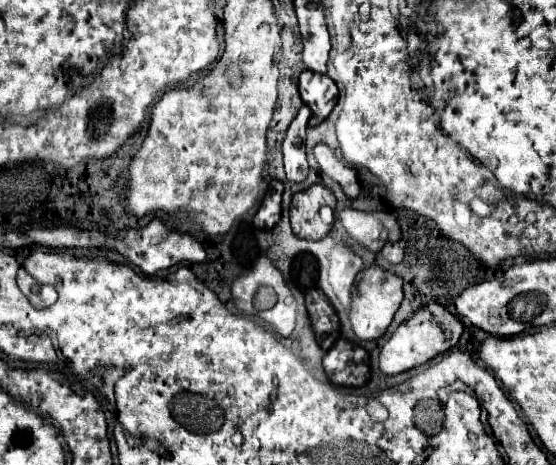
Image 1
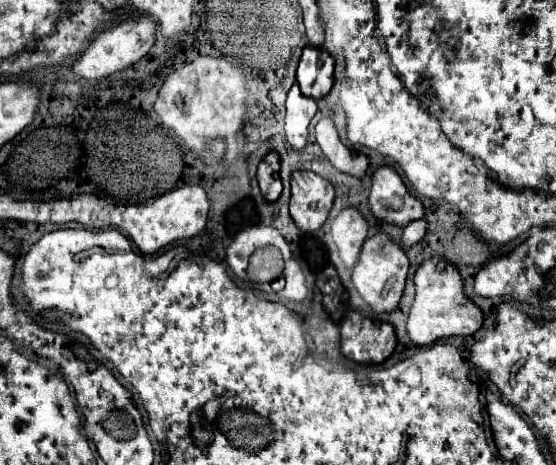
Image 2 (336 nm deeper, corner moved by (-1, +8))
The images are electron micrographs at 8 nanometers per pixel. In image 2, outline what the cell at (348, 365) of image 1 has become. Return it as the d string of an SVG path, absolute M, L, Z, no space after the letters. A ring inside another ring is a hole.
M351 312L341 328L341 352L361 364L381 364L395 348L395 332L387 322L375 322Z

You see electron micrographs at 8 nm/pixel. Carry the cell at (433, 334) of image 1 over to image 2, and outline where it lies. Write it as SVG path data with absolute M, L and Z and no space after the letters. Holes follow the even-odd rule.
M431 258L423 262L415 272L415 300L407 316L407 336L413 344L433 344L439 338L471 336L483 324L483 312L463 294L463 282L451 262L443 258Z

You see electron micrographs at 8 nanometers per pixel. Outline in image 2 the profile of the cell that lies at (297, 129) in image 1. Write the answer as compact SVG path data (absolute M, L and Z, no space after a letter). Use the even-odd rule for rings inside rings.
M293 84L287 94L287 116L285 116L285 134L293 150L303 150L307 146L307 126L317 112L313 98L301 94L299 86Z

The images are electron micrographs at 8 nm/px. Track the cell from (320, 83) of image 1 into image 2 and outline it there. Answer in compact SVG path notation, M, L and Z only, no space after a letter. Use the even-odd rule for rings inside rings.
M307 46L297 68L297 84L309 98L323 98L333 88L333 58L323 48Z

